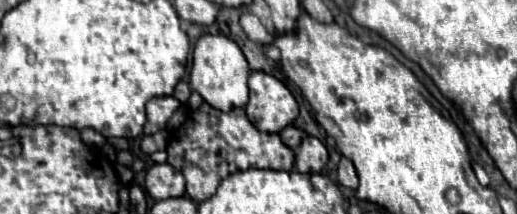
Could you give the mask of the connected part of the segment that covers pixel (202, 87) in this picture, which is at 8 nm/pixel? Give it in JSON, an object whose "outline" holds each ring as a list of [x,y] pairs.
{"outline":[[[205,34],[197,40],[197,44],[193,48],[193,66],[191,66],[189,84],[213,108],[219,108],[223,112],[243,108],[247,104],[247,96],[249,96],[249,88],[247,88],[249,74],[251,74],[251,70],[247,66],[247,60],[245,60],[241,48],[227,36]]]}

